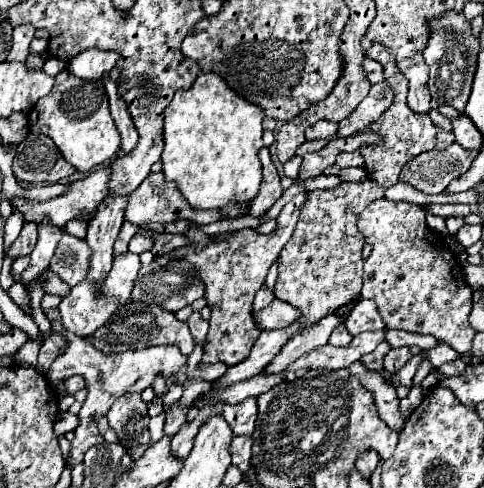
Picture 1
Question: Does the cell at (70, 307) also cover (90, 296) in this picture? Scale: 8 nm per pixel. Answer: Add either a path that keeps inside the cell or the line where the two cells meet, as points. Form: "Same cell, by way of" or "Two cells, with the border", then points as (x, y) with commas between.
Same cell, by way of (80, 306)

